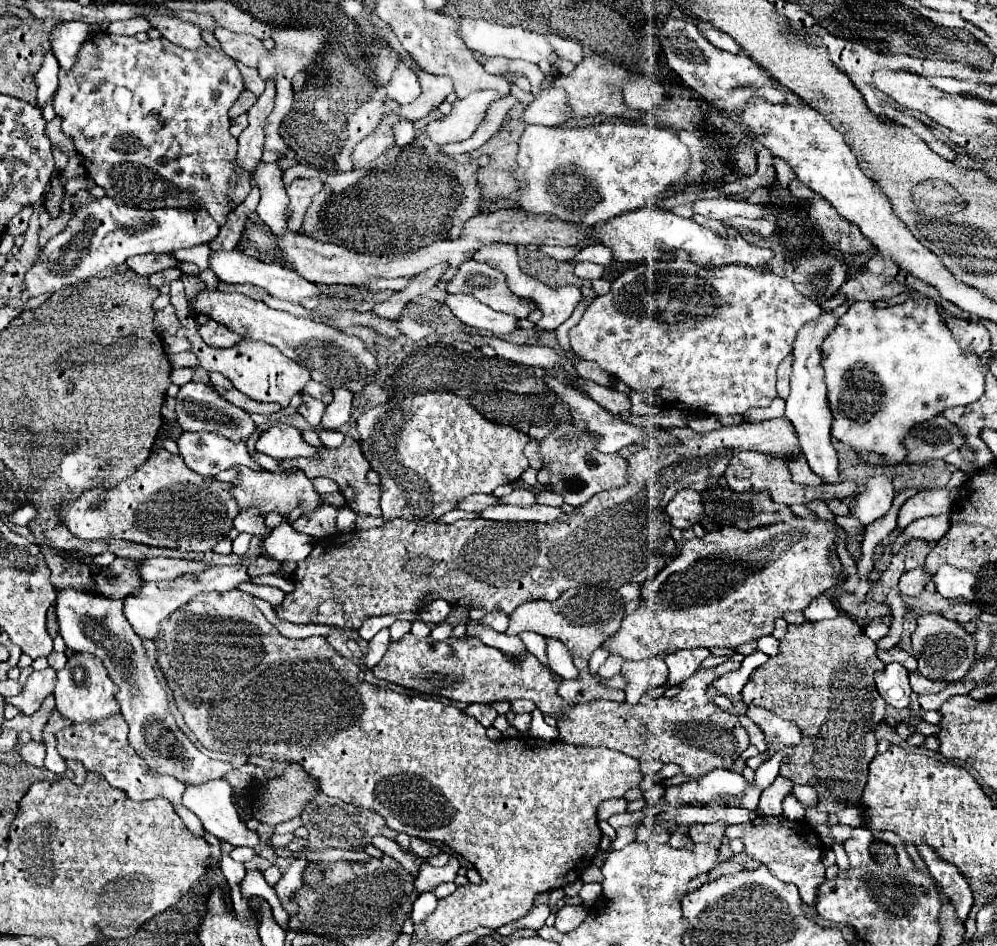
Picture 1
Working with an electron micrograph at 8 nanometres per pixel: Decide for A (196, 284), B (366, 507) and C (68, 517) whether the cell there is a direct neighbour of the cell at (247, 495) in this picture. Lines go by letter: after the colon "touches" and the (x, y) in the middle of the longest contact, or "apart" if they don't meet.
A: apart
B: touches (304, 474)
C: touches (234, 496)

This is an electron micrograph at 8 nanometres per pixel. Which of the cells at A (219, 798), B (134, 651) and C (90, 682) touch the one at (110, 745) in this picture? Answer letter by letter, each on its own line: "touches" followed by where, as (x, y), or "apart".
A: touches (192, 811)
B: touches (142, 757)
C: touches (96, 723)

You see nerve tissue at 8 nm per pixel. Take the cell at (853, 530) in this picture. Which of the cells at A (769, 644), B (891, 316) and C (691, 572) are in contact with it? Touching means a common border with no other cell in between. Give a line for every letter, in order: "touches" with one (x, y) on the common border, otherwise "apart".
A: apart
B: touches (858, 519)
C: touches (844, 531)

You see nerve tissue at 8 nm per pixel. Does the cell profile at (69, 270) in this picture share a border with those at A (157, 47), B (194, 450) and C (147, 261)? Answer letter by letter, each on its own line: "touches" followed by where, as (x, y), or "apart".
A: touches (165, 207)
B: apart
C: touches (147, 252)

